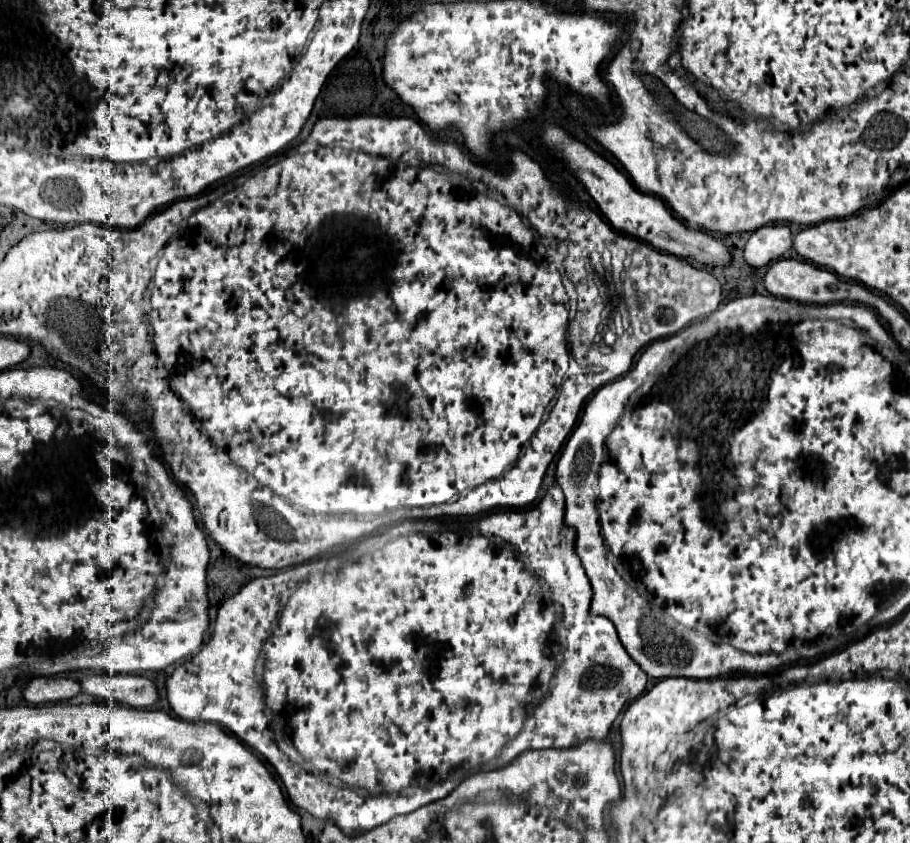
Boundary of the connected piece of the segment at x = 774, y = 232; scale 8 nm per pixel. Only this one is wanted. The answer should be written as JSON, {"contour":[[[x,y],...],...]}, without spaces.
{"contour":[[[762,226],[752,232],[744,258],[750,266],[766,266],[772,260],[778,260],[792,248],[792,232],[788,226]]]}

